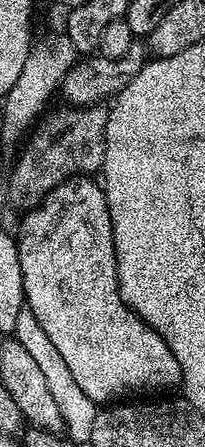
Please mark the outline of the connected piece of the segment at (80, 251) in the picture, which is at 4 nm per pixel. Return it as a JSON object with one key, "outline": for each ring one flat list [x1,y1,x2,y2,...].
{"outline":[[73,175,71,179,65,179,60,185,56,185,46,194,41,203,29,208,25,212,26,215,22,219,22,224,16,230,16,242,18,252,20,253,20,273,24,277,24,293,26,294,26,306,32,309,32,317,36,317,36,321,40,321,40,329,44,329,44,333,48,333,48,337,52,340,52,345,56,345,56,349,60,353,64,365,68,365,68,369,72,373,72,377,79,379,80,389,84,389,84,393,96,405,114,405,119,401,129,400,131,397,142,397,147,391,147,396,162,397,167,393,174,393,179,390,182,382,182,370,180,369,180,361,176,361,176,357,172,357,172,349,168,349,168,345,164,341,164,337,160,337,160,333,156,333,133,311,128,304,120,297,118,292,118,266,116,265,116,253,114,252,114,230,112,229,112,217,108,209,108,201,106,200,106,192,101,186,89,175]]}

